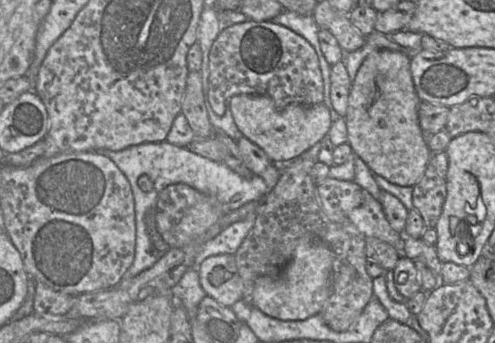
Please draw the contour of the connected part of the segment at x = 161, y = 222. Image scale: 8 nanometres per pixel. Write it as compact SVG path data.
M176 183L164 188L158 195L156 225L159 233L172 248L180 248L196 241L225 213L212 196L185 184Z

